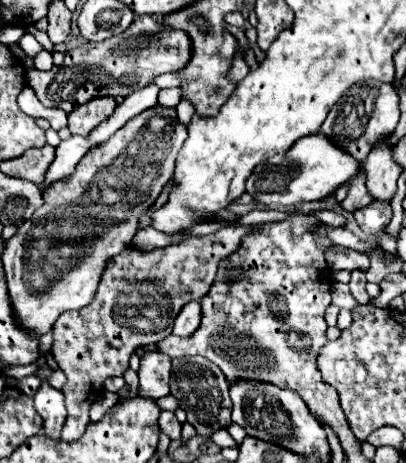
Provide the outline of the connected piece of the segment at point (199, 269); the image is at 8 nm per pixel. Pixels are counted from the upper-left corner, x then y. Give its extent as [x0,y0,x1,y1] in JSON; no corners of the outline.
[52,226,252,440]

